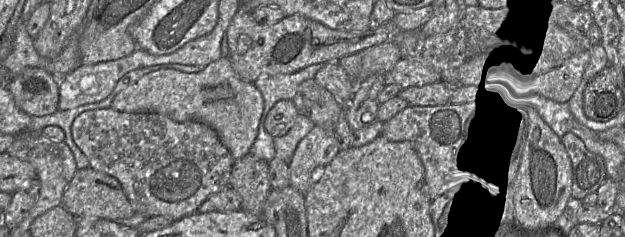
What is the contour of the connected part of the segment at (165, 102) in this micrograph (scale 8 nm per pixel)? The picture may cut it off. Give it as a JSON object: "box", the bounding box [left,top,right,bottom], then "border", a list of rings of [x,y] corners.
{"box":[112,56,264,160],"border":[[[222,56],[197,73],[175,69],[148,73],[121,91],[112,107],[128,113],[156,112],[177,122],[203,122],[216,131],[233,159],[237,160],[250,152],[257,137],[264,99],[255,84],[240,79],[230,59]]]}

